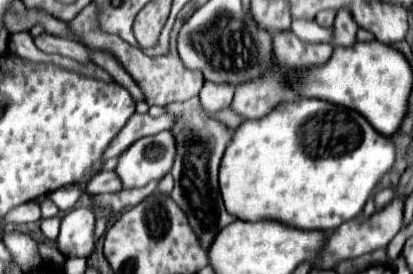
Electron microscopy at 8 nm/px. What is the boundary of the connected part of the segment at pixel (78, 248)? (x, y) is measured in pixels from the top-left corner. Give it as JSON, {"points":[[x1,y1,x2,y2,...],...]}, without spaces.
{"points":[[79,207,63,215,59,231,59,249,65,257,89,257,95,249,95,213]]}

